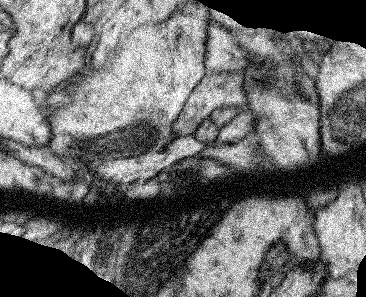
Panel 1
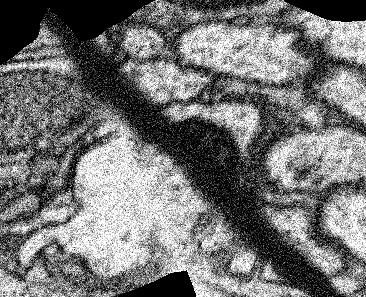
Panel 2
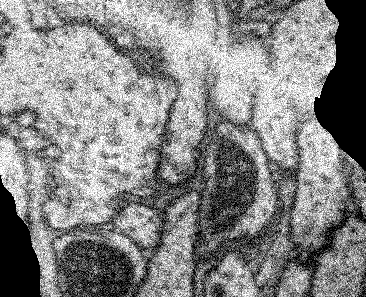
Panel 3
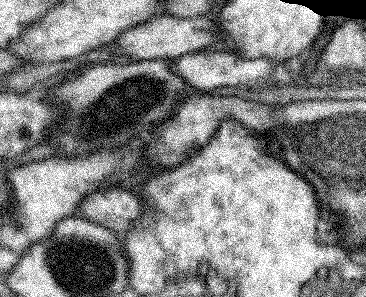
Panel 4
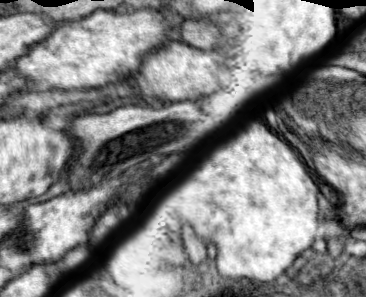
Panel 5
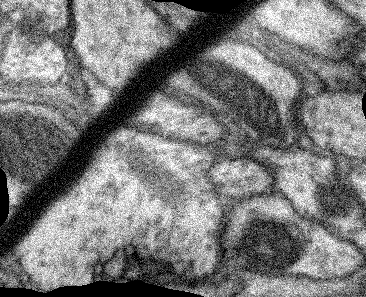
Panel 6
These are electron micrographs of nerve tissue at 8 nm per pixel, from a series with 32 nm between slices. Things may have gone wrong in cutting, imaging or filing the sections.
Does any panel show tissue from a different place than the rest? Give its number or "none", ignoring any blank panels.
1

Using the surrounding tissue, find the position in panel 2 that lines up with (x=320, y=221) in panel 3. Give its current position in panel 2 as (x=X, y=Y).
(x=291, y=53)

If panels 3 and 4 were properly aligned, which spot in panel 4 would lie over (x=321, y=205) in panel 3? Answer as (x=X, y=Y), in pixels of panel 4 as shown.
(x=78, y=26)

